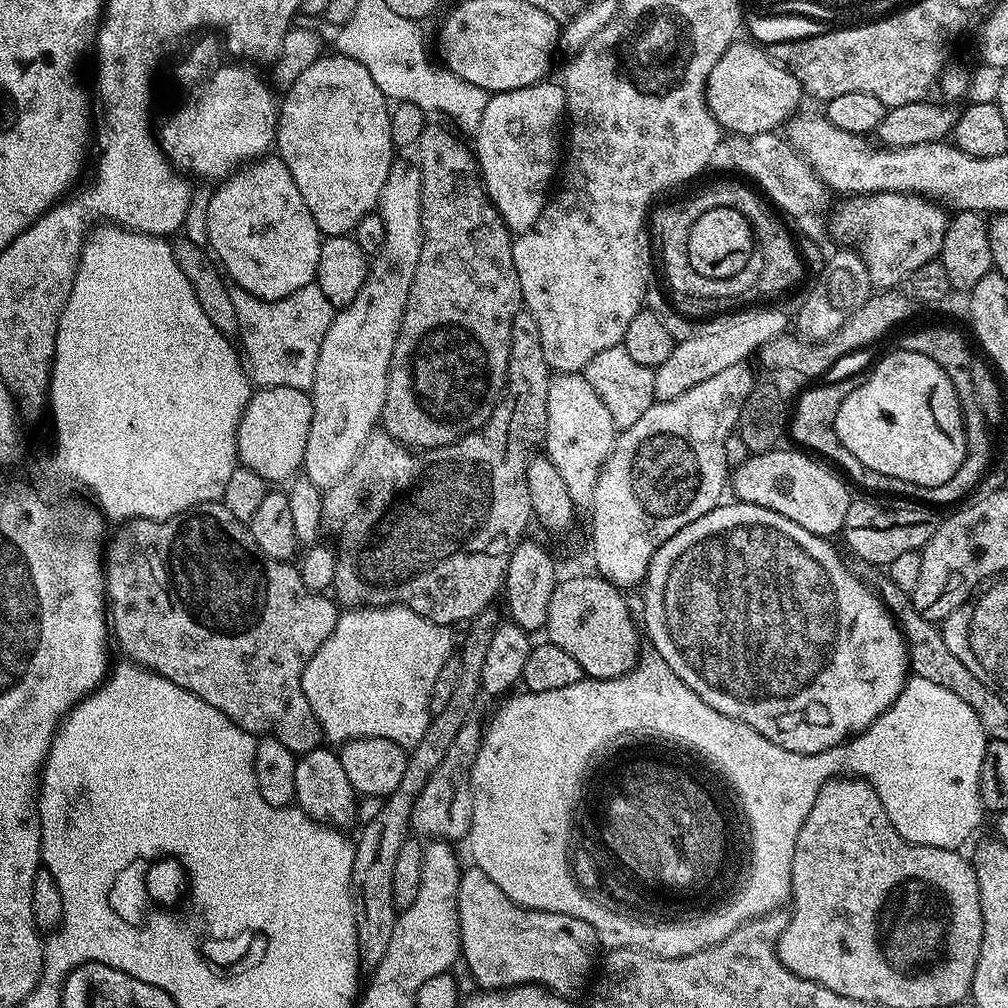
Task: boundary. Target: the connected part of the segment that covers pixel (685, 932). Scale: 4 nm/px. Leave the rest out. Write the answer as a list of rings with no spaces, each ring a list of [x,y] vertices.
[[[655,650],[641,651],[640,659],[637,660],[634,667],[626,675],[618,678],[610,678],[609,680],[585,678],[574,682],[574,686],[562,686],[562,690],[546,690],[545,692],[524,690],[521,693],[521,696],[509,695],[504,701],[509,700],[493,714],[488,728],[486,724],[483,729],[480,749],[474,758],[474,766],[472,767],[472,821],[466,837],[466,845],[468,844],[469,850],[472,851],[471,863],[480,867],[482,872],[490,878],[490,881],[494,882],[502,890],[502,893],[506,894],[506,897],[510,898],[518,907],[533,908],[538,911],[554,911],[555,914],[566,914],[571,918],[580,918],[583,922],[588,922],[594,928],[599,943],[608,950],[636,948],[640,952],[649,952],[652,956],[661,956],[662,958],[678,958],[686,954],[694,954],[698,950],[712,948],[718,942],[722,942],[747,920],[752,920],[754,917],[767,912],[775,912],[781,906],[787,905],[792,894],[792,863],[794,862],[794,846],[798,842],[798,830],[802,830],[802,822],[806,822],[806,814],[810,814],[810,806],[814,806],[814,798],[818,798],[818,790],[822,790],[822,786],[827,780],[835,780],[841,776],[855,776],[868,781],[874,786],[878,798],[882,798],[882,806],[886,806],[886,814],[890,818],[894,830],[898,830],[898,834],[902,834],[902,838],[906,838],[906,842],[918,846],[963,849],[963,844],[975,834],[980,819],[986,816],[986,809],[980,797],[980,775],[982,774],[984,751],[988,749],[989,737],[985,733],[978,714],[962,698],[958,698],[958,694],[954,694],[954,690],[946,690],[946,686],[938,686],[938,682],[930,682],[921,676],[913,675],[908,679],[896,701],[865,732],[858,732],[852,739],[846,740],[842,744],[835,744],[830,750],[822,750],[813,756],[786,750],[782,746],[770,742],[770,738],[758,734],[758,730],[746,726],[742,721],[726,718],[726,714],[718,714],[718,710],[714,710],[714,706],[706,706],[706,702],[702,702],[702,698],[698,698],[698,694],[694,694],[694,690],[690,690],[690,686],[686,686],[686,682],[682,682],[682,678],[678,678],[678,674],[674,674],[674,670],[670,670],[670,666],[666,666],[664,659]]]

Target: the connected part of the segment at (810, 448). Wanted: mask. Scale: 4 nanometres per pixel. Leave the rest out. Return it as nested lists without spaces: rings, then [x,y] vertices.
[[[826,382],[817,384],[819,384],[817,388],[806,389],[797,398],[796,409],[794,407],[791,409],[790,436],[793,436],[800,443],[797,445],[801,449],[807,450],[809,453],[815,454],[817,457],[835,465],[853,485],[856,483],[860,490],[865,493],[883,494],[893,498],[915,497],[917,501],[927,502],[932,506],[952,503],[952,505],[955,505],[960,502],[955,502],[955,500],[962,499],[987,474],[988,467],[992,464],[992,443],[994,443],[994,440],[984,431],[984,421],[981,420],[980,412],[976,411],[976,416],[972,416],[972,420],[964,420],[966,454],[962,458],[962,466],[958,466],[958,470],[954,474],[954,478],[950,478],[950,482],[933,488],[915,488],[910,482],[902,482],[902,478],[890,478],[890,474],[878,474],[874,470],[870,470],[870,466],[862,466],[862,462],[858,462],[858,458],[854,458],[854,454],[850,454],[850,450],[846,450],[846,446],[842,446],[842,442],[836,433],[834,418],[844,397],[845,385],[840,383],[837,388],[830,388]]]

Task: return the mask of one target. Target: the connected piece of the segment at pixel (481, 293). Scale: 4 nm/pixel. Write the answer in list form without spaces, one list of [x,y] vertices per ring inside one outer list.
[[[436,122],[429,123],[422,130],[418,145],[424,237],[418,270],[414,270],[414,282],[410,282],[410,294],[398,330],[398,342],[394,342],[394,354],[390,358],[386,402],[380,415],[383,431],[413,450],[444,448],[466,434],[477,432],[492,417],[508,382],[512,327],[524,302],[518,270],[514,270],[513,233],[508,231],[488,197],[475,151],[452,132],[439,128]]]

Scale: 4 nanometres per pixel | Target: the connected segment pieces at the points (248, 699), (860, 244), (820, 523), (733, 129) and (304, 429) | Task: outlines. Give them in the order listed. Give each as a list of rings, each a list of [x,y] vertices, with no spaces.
[[[209,502],[197,504],[165,520],[125,520],[120,528],[111,536],[106,544],[106,559],[104,565],[104,591],[106,593],[106,608],[110,613],[110,628],[114,633],[114,640],[120,643],[120,648],[125,652],[127,659],[133,664],[140,665],[150,672],[157,672],[162,678],[174,682],[180,688],[186,688],[204,704],[214,706],[226,718],[230,718],[242,730],[251,732],[257,738],[266,736],[274,737],[282,746],[291,752],[303,754],[313,752],[321,747],[322,733],[318,718],[314,718],[314,710],[310,710],[310,702],[306,702],[306,694],[302,690],[302,674],[314,658],[314,654],[334,634],[338,604],[331,595],[323,592],[312,592],[302,582],[300,569],[295,563],[287,560],[275,560],[260,551],[258,542],[254,542],[251,531],[226,510],[223,503]]]
[[[873,192],[871,194],[852,194],[830,212],[830,236],[841,240],[841,245],[855,246],[866,262],[873,289],[895,289],[903,285],[904,279],[918,266],[937,259],[942,250],[942,238],[946,238],[949,213],[937,201],[927,196],[916,196],[913,192]]]
[[[780,446],[770,452],[748,455],[746,462],[731,469],[730,492],[736,495],[733,497],[739,503],[774,510],[774,514],[782,514],[782,518],[798,522],[798,526],[802,526],[802,530],[810,530],[810,534],[835,537],[835,532],[837,535],[844,527],[853,493],[848,493],[849,485],[827,463],[813,458],[807,451],[795,451],[787,452],[784,446]]]
[[[737,39],[726,54],[714,62],[714,70],[710,70],[704,91],[708,109],[725,133],[752,136],[776,132],[799,109],[796,107],[802,97],[800,83],[791,70],[774,63],[761,45],[745,40]]]
[[[290,386],[253,391],[238,426],[236,454],[239,463],[254,470],[254,474],[258,474],[263,480],[291,481],[301,471],[304,463],[311,421],[312,397],[308,392],[294,390]]]

